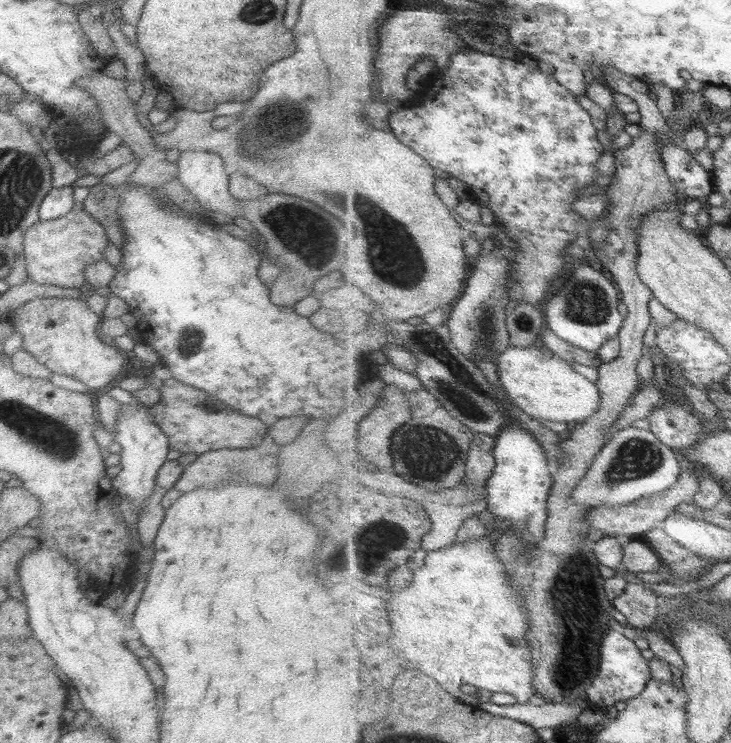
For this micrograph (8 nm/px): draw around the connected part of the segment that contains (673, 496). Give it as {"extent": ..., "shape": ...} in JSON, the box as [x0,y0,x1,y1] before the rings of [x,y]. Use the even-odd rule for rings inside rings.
{"extent":[588,467,700,540],"shape":[[[691,467],[682,473],[680,482],[676,483],[674,487],[668,490],[650,495],[644,499],[636,500],[624,506],[600,505],[599,507],[592,509],[592,511],[588,511],[588,522],[592,524],[592,529],[598,528],[608,537],[619,536],[626,540],[630,535],[643,535],[644,533],[663,525],[680,504],[686,502],[688,504],[696,505],[696,494],[698,494],[698,492],[700,492],[700,478],[698,478],[698,475],[696,475]]]}

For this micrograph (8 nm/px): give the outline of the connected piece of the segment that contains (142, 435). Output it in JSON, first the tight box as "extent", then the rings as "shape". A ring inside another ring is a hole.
{"extent":[106,384,171,514],"shape":[[[115,384],[107,388],[106,394],[112,395],[121,404],[122,415],[119,416],[116,425],[115,445],[121,457],[122,470],[112,478],[112,484],[116,487],[118,494],[126,497],[134,505],[138,514],[144,511],[144,504],[154,493],[156,475],[160,467],[167,461],[168,452],[171,450],[168,435],[156,425],[154,417],[150,415],[145,403],[138,403],[134,395]]]}

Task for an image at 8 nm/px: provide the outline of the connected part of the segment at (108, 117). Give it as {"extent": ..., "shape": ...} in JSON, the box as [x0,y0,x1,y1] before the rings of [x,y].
{"extent":[78,75,178,187],"shape":[[[94,75],[94,77],[82,77],[78,79],[78,84],[96,98],[96,104],[100,108],[101,120],[109,128],[110,132],[116,132],[121,137],[126,147],[128,146],[136,156],[139,157],[139,164],[135,171],[129,177],[129,180],[140,184],[141,186],[160,187],[162,184],[172,181],[178,177],[178,165],[168,161],[166,151],[160,150],[158,144],[155,144],[154,135],[147,128],[140,124],[137,119],[136,104],[130,100],[127,94],[127,80],[112,78],[107,75]]]}

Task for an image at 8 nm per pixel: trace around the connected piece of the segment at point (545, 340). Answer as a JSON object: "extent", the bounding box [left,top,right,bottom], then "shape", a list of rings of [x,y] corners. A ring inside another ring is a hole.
{"extent":[540,328,604,369],"shape":[[[550,328],[546,329],[544,336],[540,338],[540,342],[550,348],[556,354],[560,354],[562,358],[566,358],[568,362],[578,362],[578,364],[584,364],[586,366],[592,366],[599,369],[604,360],[598,353],[586,351],[584,348],[579,348],[570,344],[566,340],[563,340],[556,332],[553,332]]]}

